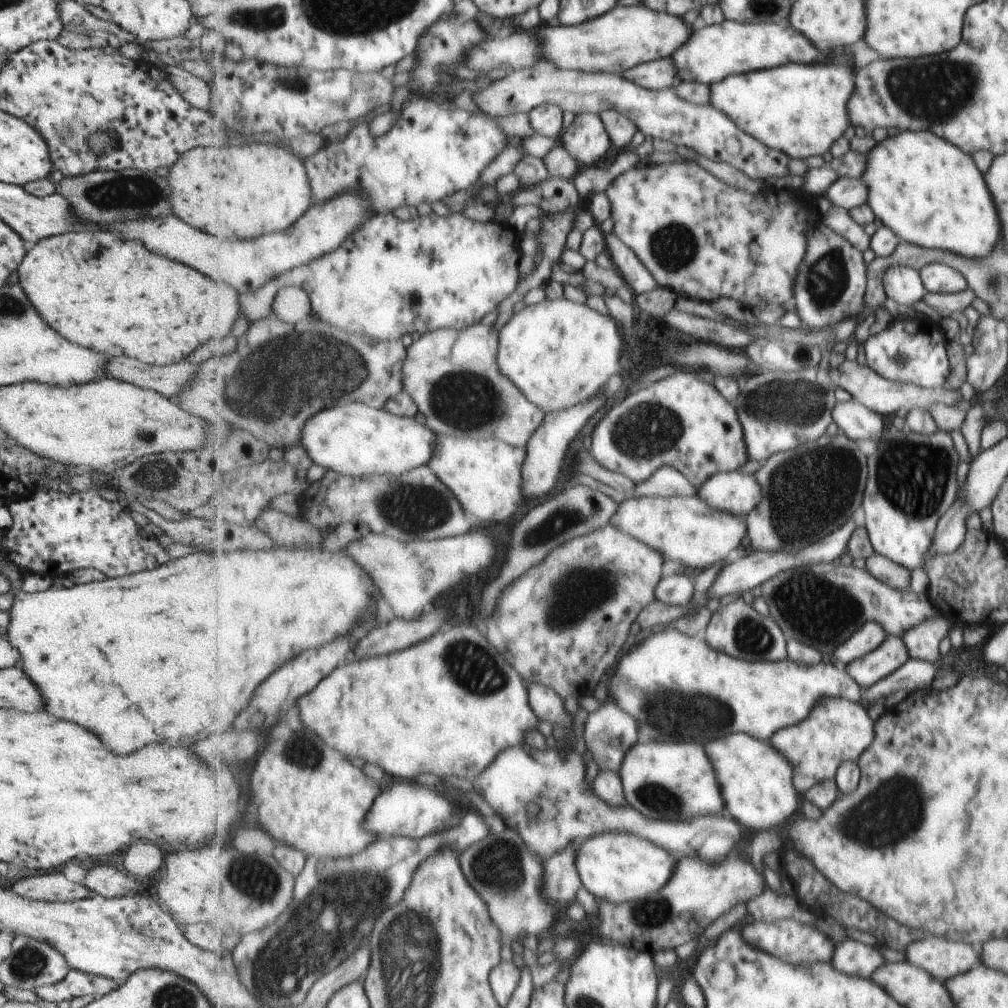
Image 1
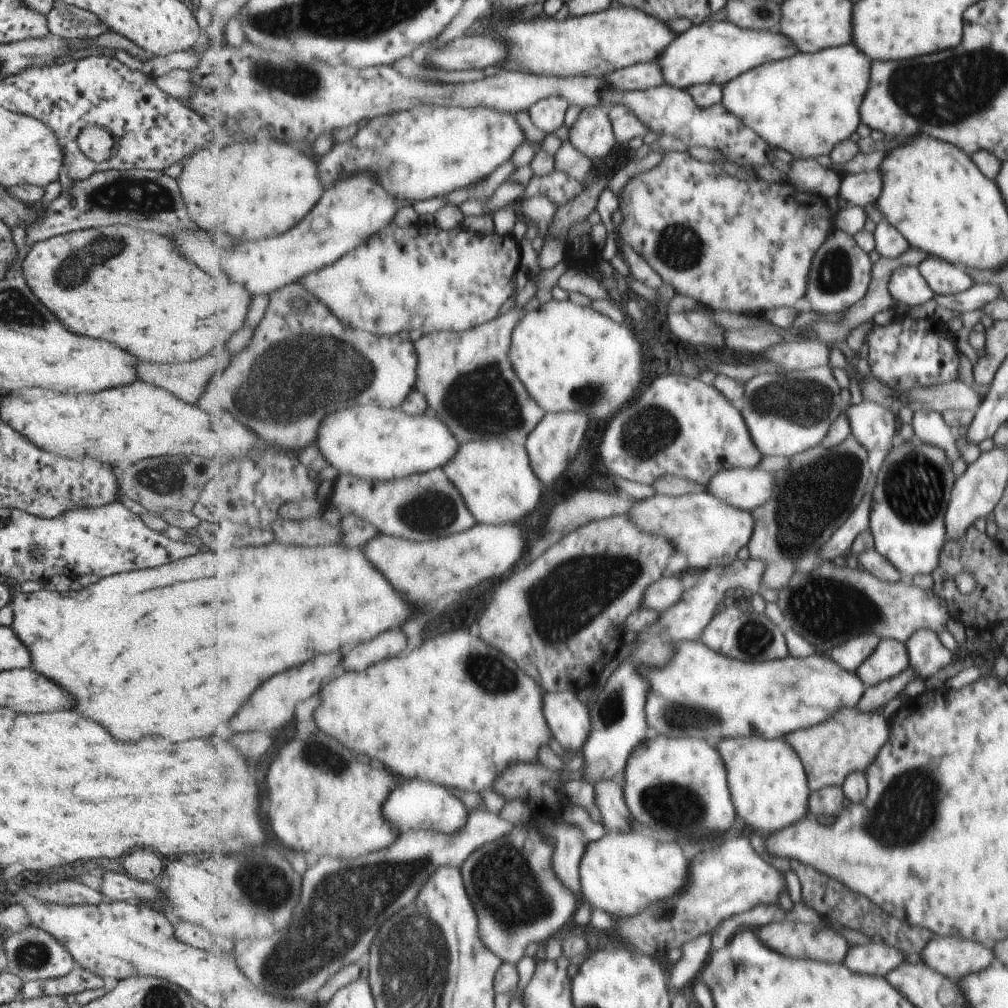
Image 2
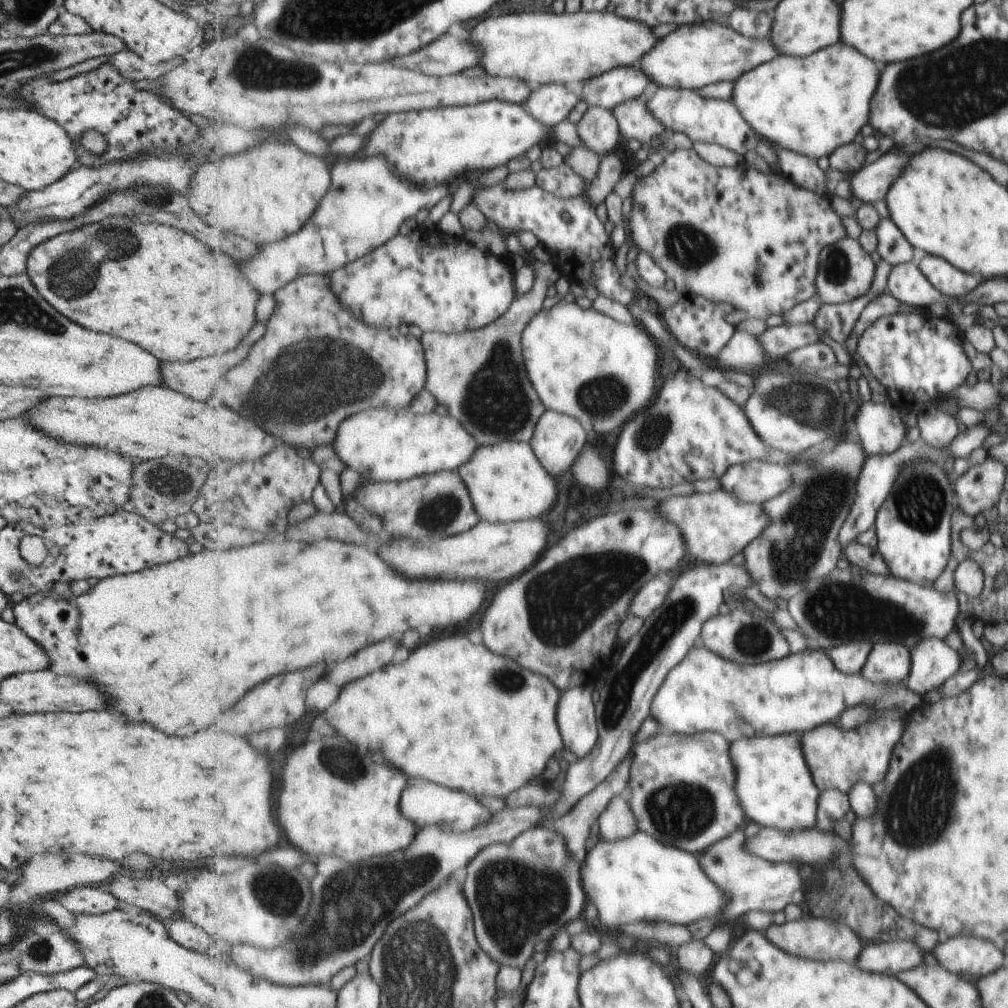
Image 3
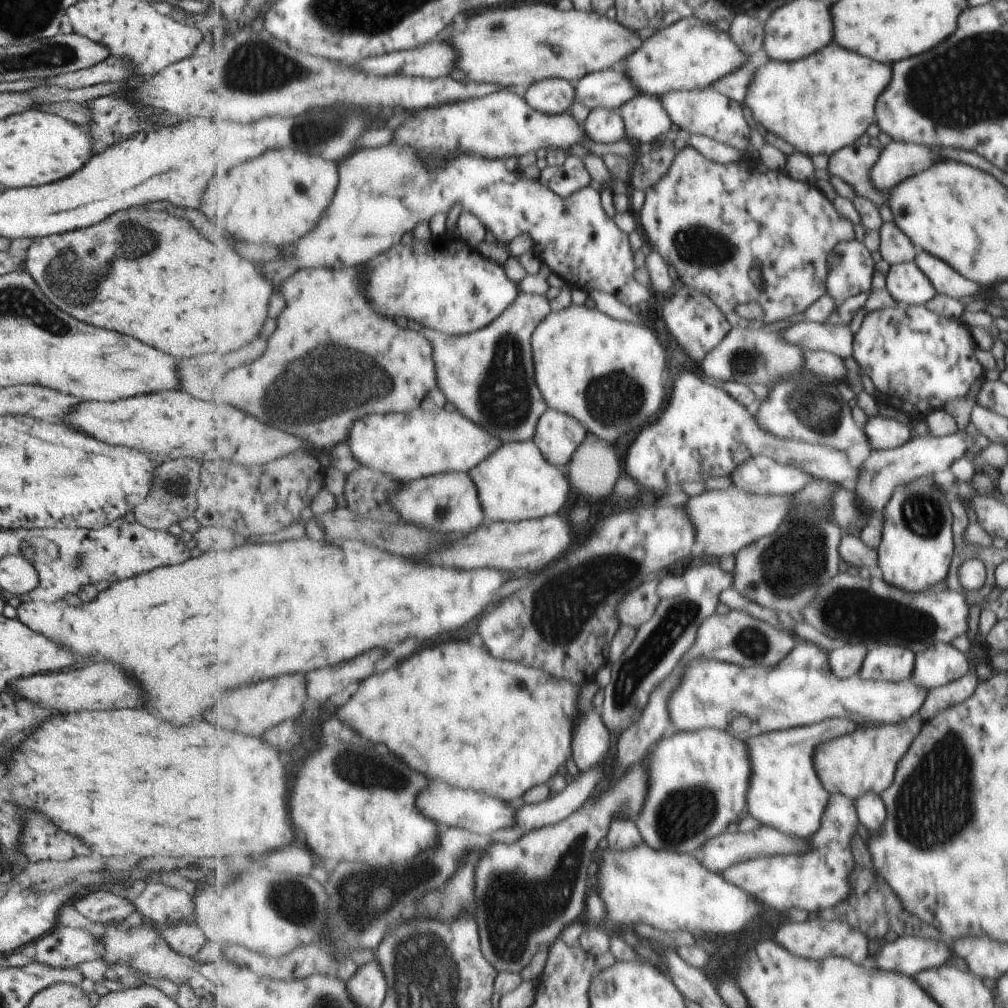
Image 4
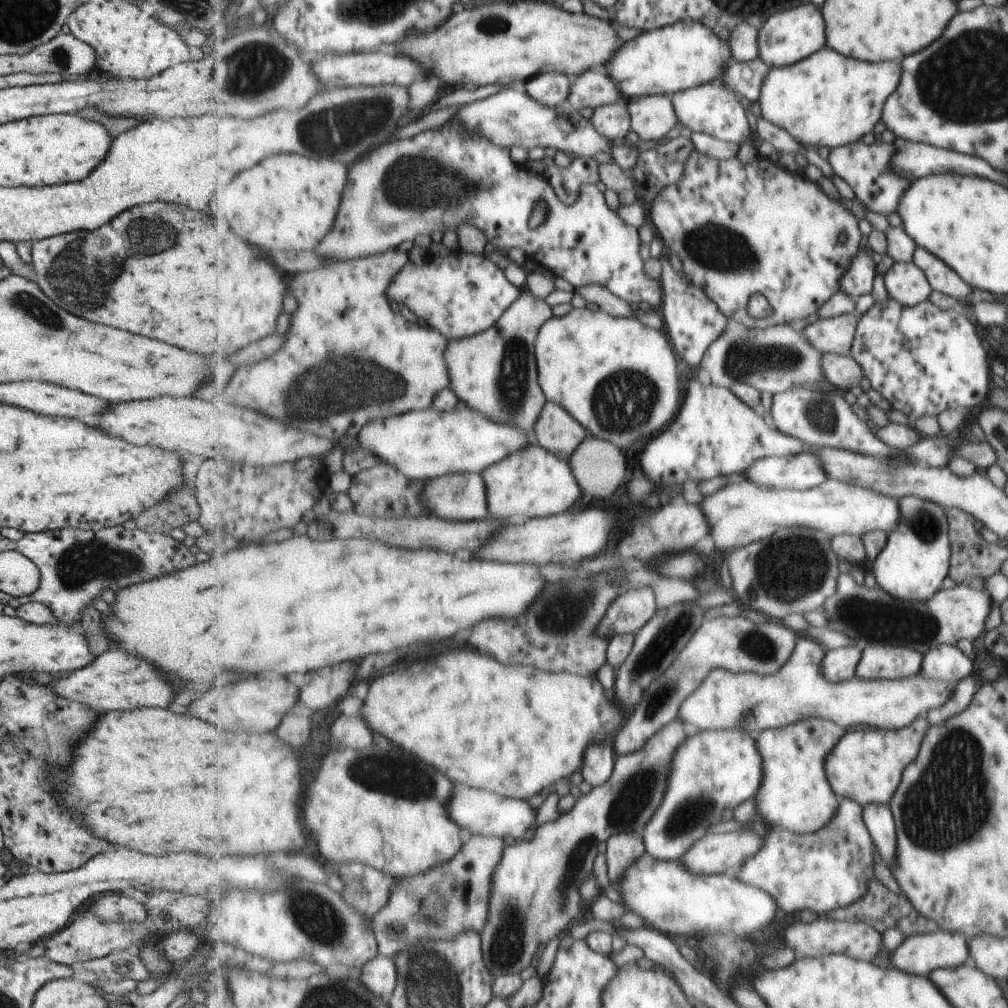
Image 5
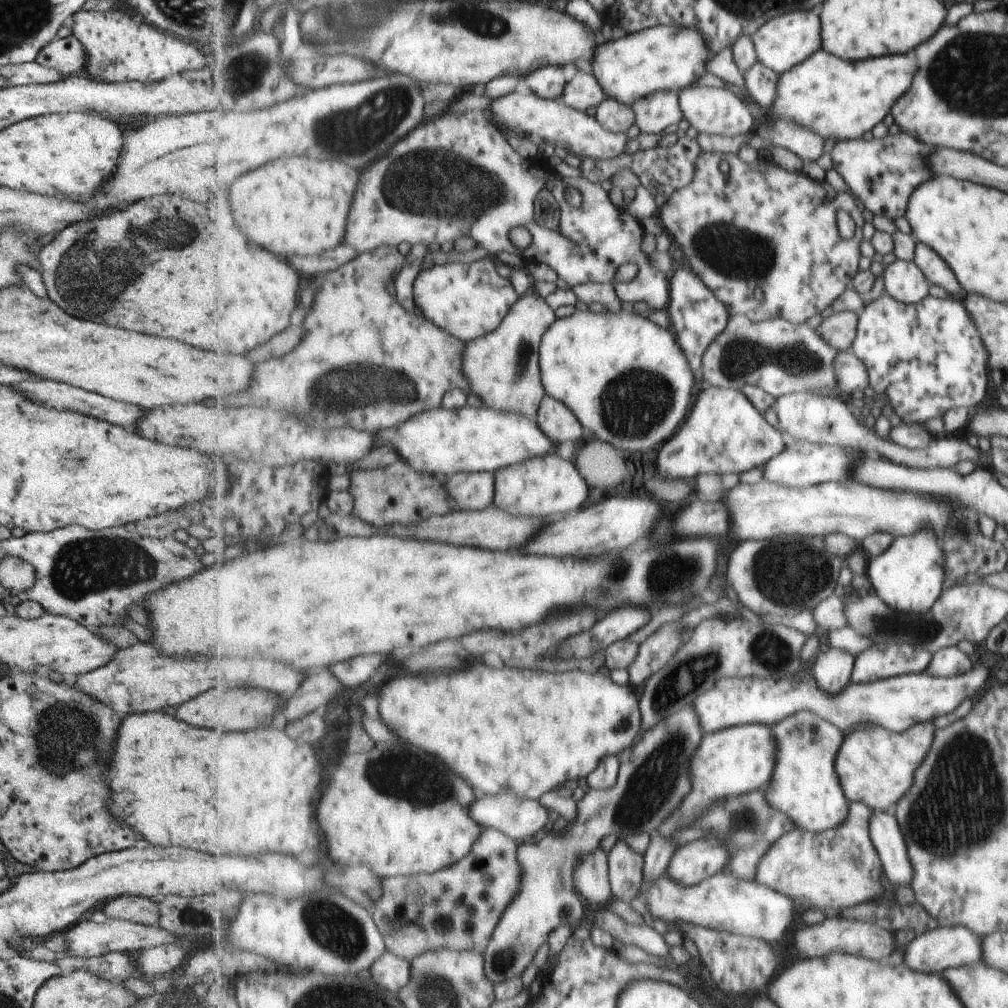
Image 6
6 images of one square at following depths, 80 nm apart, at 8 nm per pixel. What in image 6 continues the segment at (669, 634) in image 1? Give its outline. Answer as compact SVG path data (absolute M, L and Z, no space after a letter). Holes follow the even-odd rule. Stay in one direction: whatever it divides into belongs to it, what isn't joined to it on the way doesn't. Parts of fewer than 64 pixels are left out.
M814 632L814 634L808 636L807 642L803 645L801 658L804 667L799 676L787 675L785 678L781 678L779 682L772 678L761 677L720 678L714 682L714 685L709 690L700 695L695 695L693 706L695 706L695 712L704 734L716 733L721 729L743 725L762 724L773 726L779 724L783 718L793 716L793 714L800 713L801 711L814 712L820 715L821 718L832 722L841 730L851 730L855 726L877 725L898 733L918 722L931 721L935 716L951 712L964 698L969 697L972 700L974 698L972 697L973 694L977 694L979 690L985 690L981 689L981 686L986 684L987 678L989 678L985 667L979 666L970 668L966 673L955 677L933 677L923 672L896 675L895 677L887 677L875 682L856 683L852 680L846 686L846 689L833 694L820 687L813 670L817 657L821 654L821 642L819 642L819 639L820 632Z

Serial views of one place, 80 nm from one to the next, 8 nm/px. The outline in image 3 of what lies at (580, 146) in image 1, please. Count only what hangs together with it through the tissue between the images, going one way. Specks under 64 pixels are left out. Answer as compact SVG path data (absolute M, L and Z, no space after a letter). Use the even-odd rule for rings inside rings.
M589 107L576 125L577 133L583 146L607 156L619 144L619 120L612 111L603 107Z

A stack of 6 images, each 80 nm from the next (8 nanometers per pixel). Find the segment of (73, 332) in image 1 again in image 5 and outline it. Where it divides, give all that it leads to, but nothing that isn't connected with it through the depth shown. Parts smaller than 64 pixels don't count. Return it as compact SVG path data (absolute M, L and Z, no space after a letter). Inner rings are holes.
M163 201L131 207L95 230L72 230L32 241L30 255L34 282L50 301L65 306L69 314L159 340L179 350L189 350L191 354L233 354L273 334L283 308L285 290L288 290L277 268L253 252L249 242L235 234L225 218L213 222L213 218L205 218L185 206L163 204ZM157 242L169 242L169 246L157 250Z

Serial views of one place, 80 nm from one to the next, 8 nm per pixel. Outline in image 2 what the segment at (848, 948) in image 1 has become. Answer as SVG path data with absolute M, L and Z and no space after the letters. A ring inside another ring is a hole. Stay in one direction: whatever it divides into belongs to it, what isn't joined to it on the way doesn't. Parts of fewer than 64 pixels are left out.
M870 942L853 946L849 950L844 964L847 964L853 972L884 977L885 974L905 962L904 956L905 954L901 950L897 950L895 946Z

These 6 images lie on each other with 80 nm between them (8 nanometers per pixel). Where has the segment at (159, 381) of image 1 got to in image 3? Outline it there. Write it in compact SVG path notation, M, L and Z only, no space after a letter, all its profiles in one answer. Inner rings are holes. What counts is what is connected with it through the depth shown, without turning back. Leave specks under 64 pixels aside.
M239 345L229 354L215 354L209 358L193 360L193 362L161 362L161 380L163 386L191 398L203 402L211 392L215 380L221 380L234 367L236 367L247 354L247 346Z

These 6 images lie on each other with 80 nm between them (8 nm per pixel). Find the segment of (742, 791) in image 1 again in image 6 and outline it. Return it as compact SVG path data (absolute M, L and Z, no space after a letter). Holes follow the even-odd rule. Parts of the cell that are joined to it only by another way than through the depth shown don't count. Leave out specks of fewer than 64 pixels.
M801 711L772 726L776 739L775 768L766 788L767 802L798 827L809 832L823 832L839 826L849 814L850 801L835 774L835 755L845 734L832 722L814 712Z

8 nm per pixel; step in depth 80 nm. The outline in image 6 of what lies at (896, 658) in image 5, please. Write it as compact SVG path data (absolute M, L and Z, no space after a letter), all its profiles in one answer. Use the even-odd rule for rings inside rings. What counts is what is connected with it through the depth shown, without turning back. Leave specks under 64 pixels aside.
M885 643L871 645L856 658L852 680L875 682L887 677L923 673L932 653L910 644Z

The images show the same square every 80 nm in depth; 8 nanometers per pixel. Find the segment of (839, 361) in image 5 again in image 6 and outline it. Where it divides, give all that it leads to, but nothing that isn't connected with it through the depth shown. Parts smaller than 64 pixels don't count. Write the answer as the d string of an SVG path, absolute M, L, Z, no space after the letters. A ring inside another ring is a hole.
M852 350L839 351L834 362L834 371L838 387L846 392L847 396L855 390L863 391L870 386L870 374L865 363L855 356Z

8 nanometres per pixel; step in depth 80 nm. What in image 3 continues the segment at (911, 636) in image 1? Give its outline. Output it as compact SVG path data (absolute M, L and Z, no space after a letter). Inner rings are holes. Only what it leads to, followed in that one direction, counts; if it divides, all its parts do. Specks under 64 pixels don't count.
M925 637L911 648L912 664L905 684L916 695L923 696L938 688L957 672L959 658L943 640Z

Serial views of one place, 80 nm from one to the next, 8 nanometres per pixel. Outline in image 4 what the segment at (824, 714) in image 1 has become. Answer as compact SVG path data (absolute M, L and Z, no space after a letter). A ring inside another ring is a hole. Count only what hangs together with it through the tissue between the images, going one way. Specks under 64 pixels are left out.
M913 713L895 724L866 725L846 735L819 742L813 750L813 766L823 789L831 795L844 794L854 801L869 791L879 795L891 784L895 763L910 746L922 722L919 714Z

